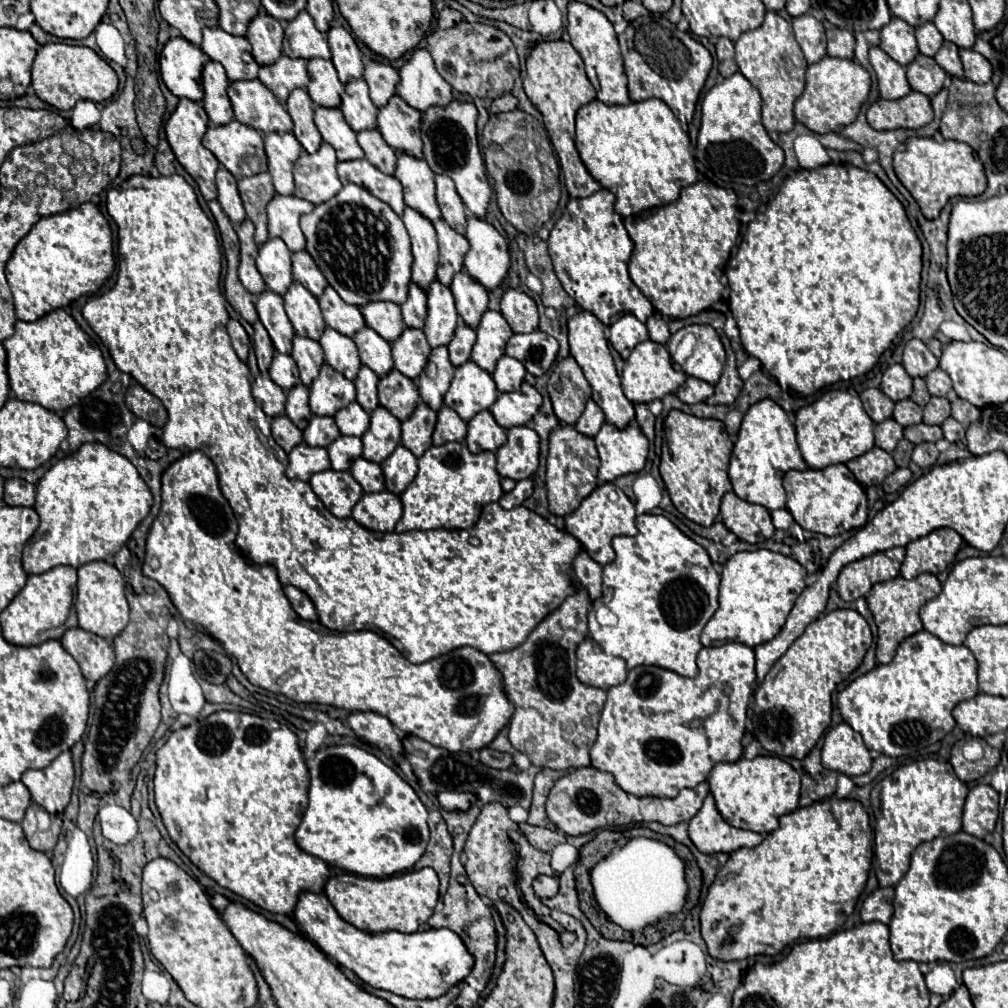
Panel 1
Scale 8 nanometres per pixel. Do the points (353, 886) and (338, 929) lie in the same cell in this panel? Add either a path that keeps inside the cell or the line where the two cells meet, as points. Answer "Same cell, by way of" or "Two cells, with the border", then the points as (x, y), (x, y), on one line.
Two cells, with the border (323, 891), (330, 899), (340, 918), (349, 922), (358, 930), (362, 930), (362, 932), (377, 934), (378, 932), (387, 931), (403, 933), (420, 931)

